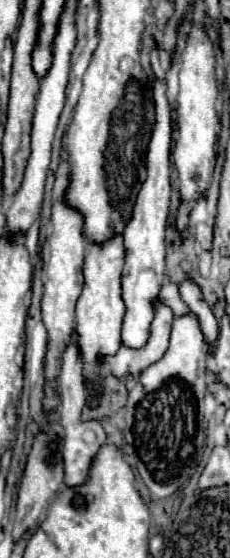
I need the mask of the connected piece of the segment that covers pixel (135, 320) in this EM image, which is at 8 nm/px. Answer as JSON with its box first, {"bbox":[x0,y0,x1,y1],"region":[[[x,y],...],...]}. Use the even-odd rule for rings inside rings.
{"bbox":[122,82,172,348],"region":[[[154,82],[154,102],[156,102],[156,124],[152,132],[152,140],[148,146],[148,176],[142,184],[142,190],[136,198],[136,206],[132,212],[132,220],[124,230],[124,248],[126,248],[126,264],[122,272],[122,300],[126,306],[124,324],[122,324],[122,346],[142,348],[150,336],[150,322],[154,318],[154,302],[158,302],[158,294],[162,290],[166,278],[164,264],[164,230],[170,206],[170,132],[172,118],[170,106],[166,100],[166,82]]]}

